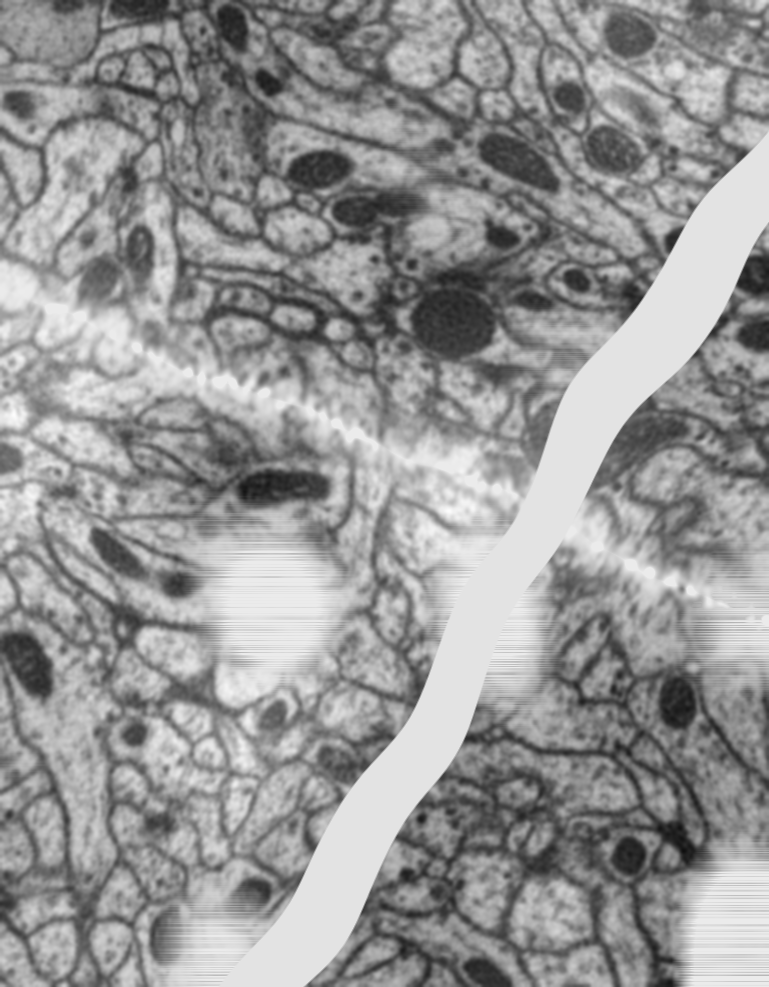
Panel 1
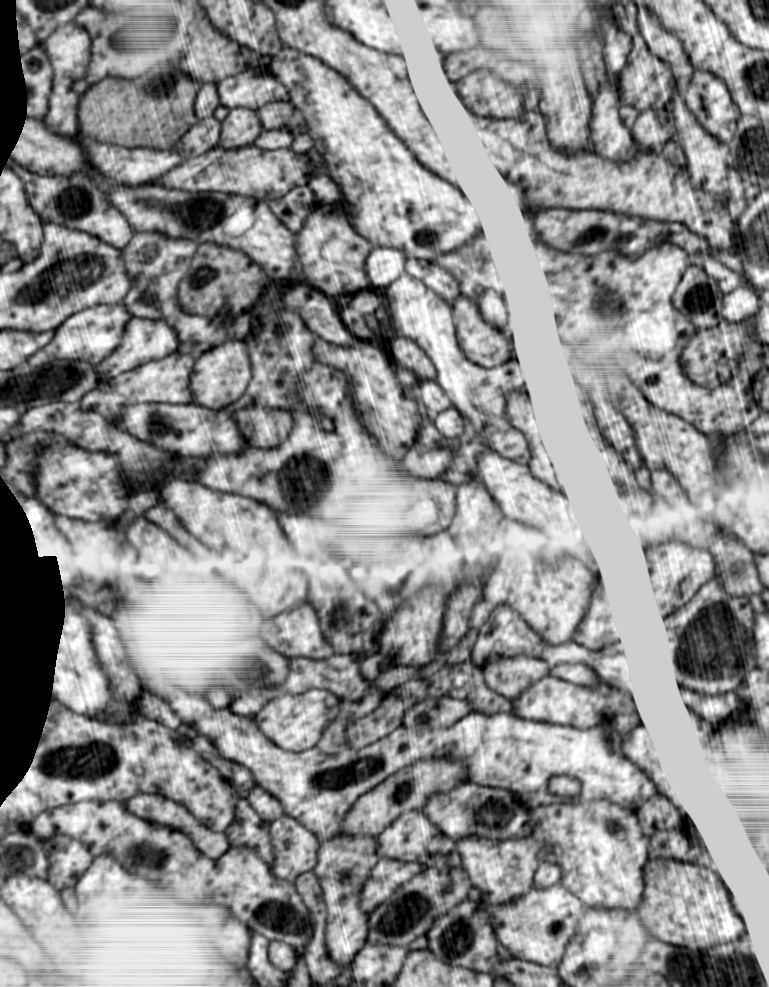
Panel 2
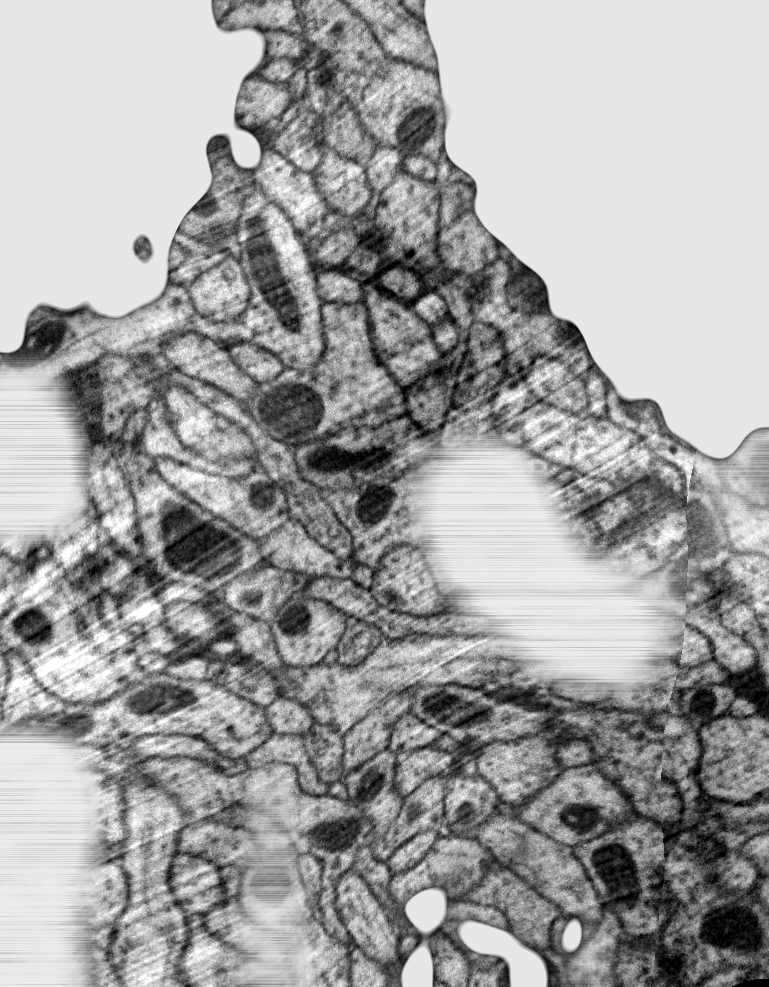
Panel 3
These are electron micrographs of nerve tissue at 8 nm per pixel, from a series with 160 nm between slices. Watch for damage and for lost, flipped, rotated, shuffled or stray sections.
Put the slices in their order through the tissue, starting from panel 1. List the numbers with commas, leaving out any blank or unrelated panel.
1, 3, 2

